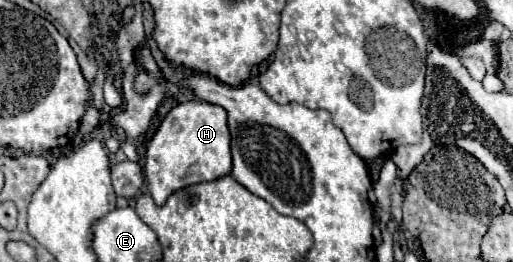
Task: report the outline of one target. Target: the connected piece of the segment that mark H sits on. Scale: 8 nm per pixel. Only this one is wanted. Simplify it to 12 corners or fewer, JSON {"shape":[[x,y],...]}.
{"shape":[[189,100],[145,154],[157,204],[231,172],[227,112]]}

